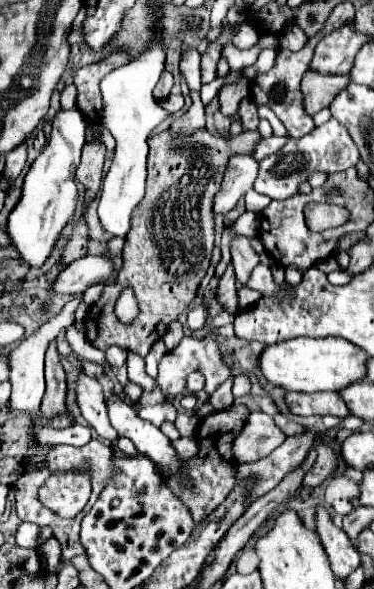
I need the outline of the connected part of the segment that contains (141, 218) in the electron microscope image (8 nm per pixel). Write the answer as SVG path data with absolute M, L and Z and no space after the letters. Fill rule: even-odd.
M202 129L202 133L194 133L194 137L186 141L186 145L174 145L174 141L170 141L170 133L166 131L152 135L148 139L150 153L148 153L146 195L138 203L138 209L134 209L134 217L130 221L132 223L130 233L126 235L126 243L122 249L124 263L118 271L116 283L104 285L102 297L90 307L88 317L84 321L86 339L92 343L92 347L106 351L112 345L118 345L130 353L146 357L154 341L164 337L168 325L176 321L178 315L190 307L212 259L212 247L214 247L212 205L216 193L220 191L226 165L232 155L250 155L254 151L254 141L258 141L258 137L262 137L260 131L244 131L240 135L230 135L228 139L224 139L222 135L214 135L208 129ZM124 287L134 289L140 305L140 315L130 325L122 325L114 315L114 303Z

